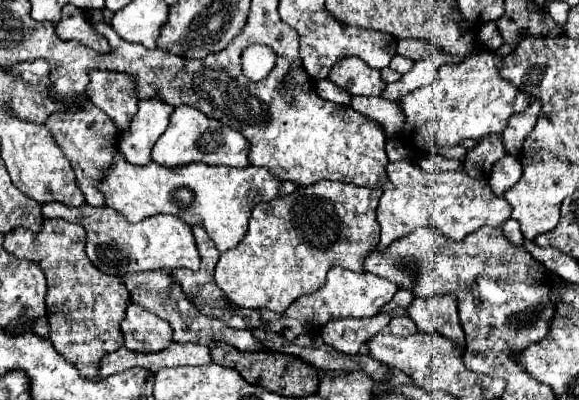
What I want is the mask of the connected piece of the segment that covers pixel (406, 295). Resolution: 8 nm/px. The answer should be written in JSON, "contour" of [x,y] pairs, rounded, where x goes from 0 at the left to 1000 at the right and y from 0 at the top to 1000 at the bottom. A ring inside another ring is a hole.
{"contour":[[[691,720],[687,730],[680,738],[679,748],[663,763],[658,773],[658,783],[674,783],[686,768],[703,770],[715,748],[715,735],[712,725],[701,725]]]}

